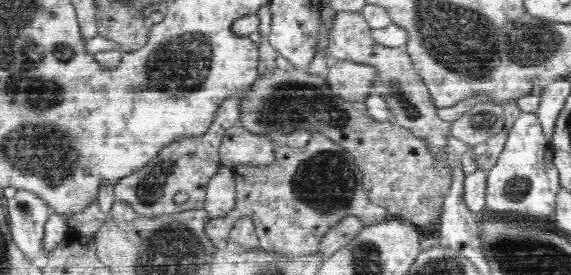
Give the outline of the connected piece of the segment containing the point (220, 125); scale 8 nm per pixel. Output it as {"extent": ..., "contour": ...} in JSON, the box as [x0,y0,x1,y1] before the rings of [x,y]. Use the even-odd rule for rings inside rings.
{"extent":[113,94,240,218],"contour":[[[240,94],[223,100],[215,110],[214,120],[208,130],[197,137],[182,137],[167,144],[159,153],[149,160],[142,168],[134,170],[117,181],[113,187],[116,198],[132,205],[142,216],[154,218],[166,214],[176,214],[186,210],[200,210],[205,203],[205,188],[208,181],[218,177],[223,170],[219,161],[219,143],[228,128],[239,122]],[[178,192],[186,192],[188,199],[182,204],[174,201]]]}

